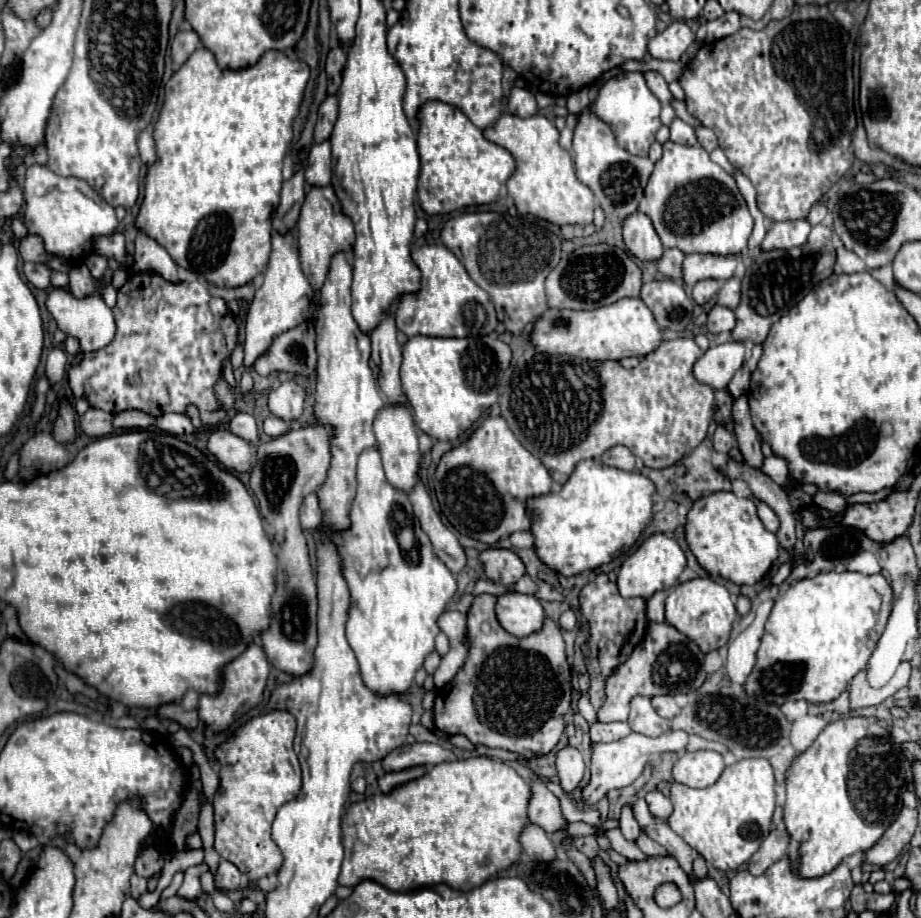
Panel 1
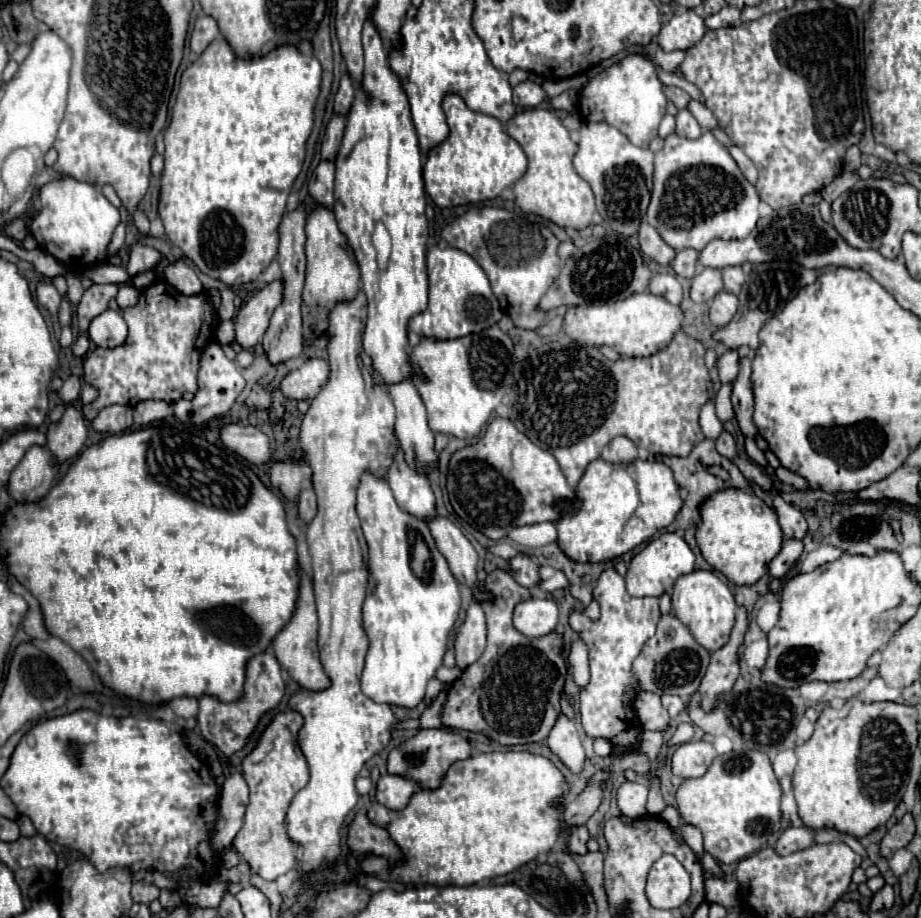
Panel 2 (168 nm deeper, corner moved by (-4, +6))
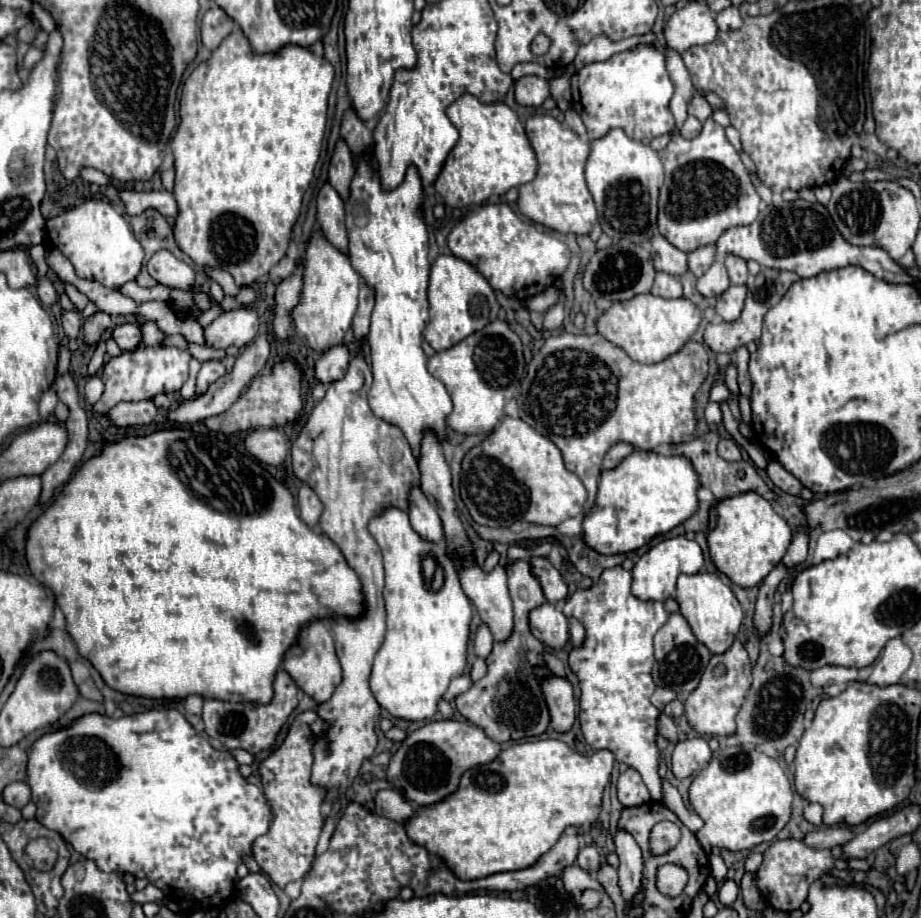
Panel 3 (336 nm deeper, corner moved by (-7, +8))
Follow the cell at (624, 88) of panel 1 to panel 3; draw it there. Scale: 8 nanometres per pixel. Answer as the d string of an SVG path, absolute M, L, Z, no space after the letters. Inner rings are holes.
M639 44L633 50L615 54L605 62L585 64L581 70L577 70L573 74L571 88L573 88L571 106L581 116L583 124L587 128L589 140L603 138L609 130L621 128L629 138L633 138L637 142L643 142L643 144L649 144L653 138L663 136L663 134L667 134L675 128L675 120L673 120L673 114L669 110L669 100L673 96L673 82L671 82L669 72L667 72L667 62L665 62L663 50L659 50L655 46Z

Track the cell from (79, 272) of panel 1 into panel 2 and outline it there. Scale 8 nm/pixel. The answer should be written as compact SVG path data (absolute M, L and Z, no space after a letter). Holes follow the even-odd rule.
M92 284L84 290L84 296L76 308L78 314L78 328L80 332L88 330L88 324L98 312L104 312L110 304L110 300L116 296L118 286L116 284Z

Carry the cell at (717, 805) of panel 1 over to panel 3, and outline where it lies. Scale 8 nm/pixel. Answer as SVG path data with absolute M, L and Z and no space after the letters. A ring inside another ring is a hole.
M729 746L723 748L693 780L689 788L689 802L701 816L705 826L695 834L699 844L709 852L713 846L727 850L749 850L763 842L775 840L791 816L793 792L791 784L775 758L755 748Z

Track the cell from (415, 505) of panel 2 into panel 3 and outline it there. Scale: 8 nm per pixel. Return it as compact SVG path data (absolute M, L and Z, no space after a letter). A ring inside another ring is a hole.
M419 488L411 490L411 506L409 506L409 520L413 530L427 542L441 542L443 530L441 530L441 518L433 506L429 506L429 500L425 494L421 494Z

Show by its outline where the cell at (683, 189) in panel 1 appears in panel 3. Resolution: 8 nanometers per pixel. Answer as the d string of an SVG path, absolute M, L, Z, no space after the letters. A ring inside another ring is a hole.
M711 118L703 124L701 134L693 140L673 136L669 140L669 144L663 150L659 150L659 158L665 166L665 182L661 186L661 196L659 196L659 222L657 224L659 224L659 232L679 250L693 252L701 246L715 244L717 238L725 230L757 220L761 198L751 182L747 168L743 166L739 154L729 144L725 130L719 124L715 124Z

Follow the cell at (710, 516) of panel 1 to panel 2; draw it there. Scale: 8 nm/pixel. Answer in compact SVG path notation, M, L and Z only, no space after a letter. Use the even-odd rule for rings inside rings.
M738 488L718 490L700 506L700 522L696 524L698 548L704 560L734 584L756 584L768 572L772 558L780 552L782 540L784 534L774 510L754 492Z

